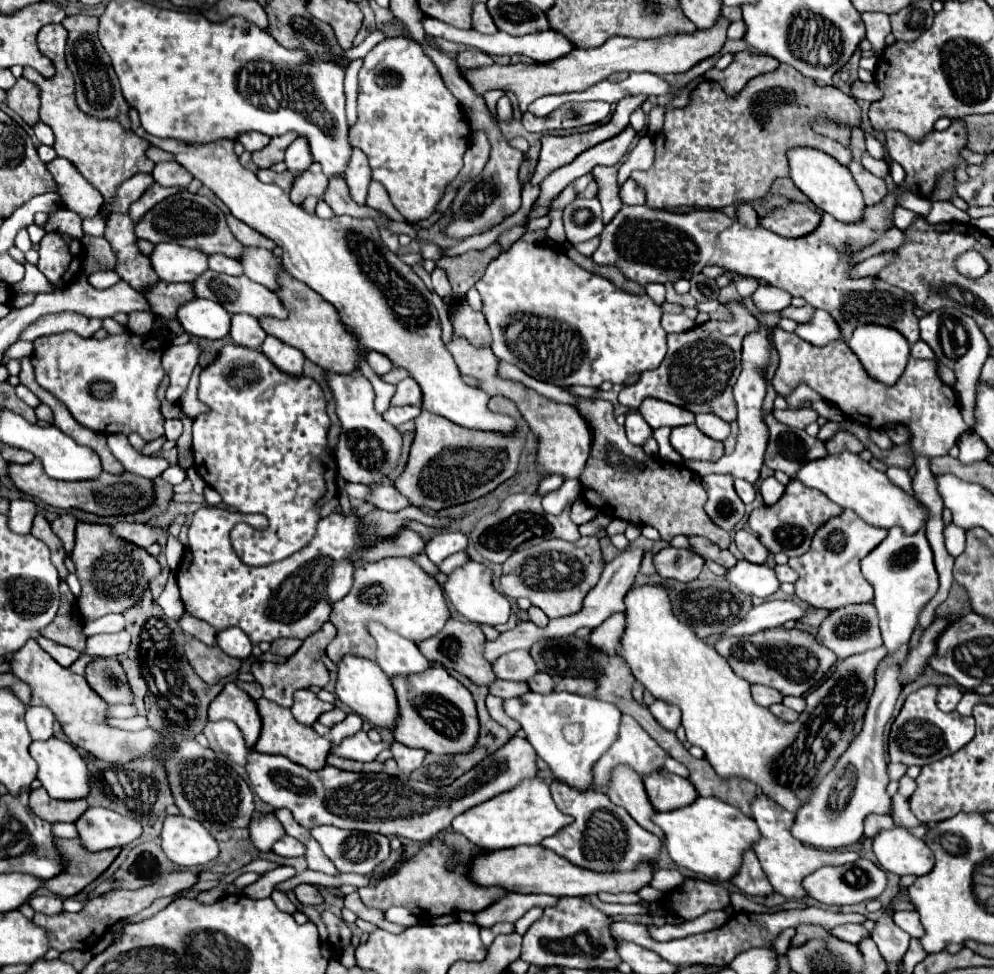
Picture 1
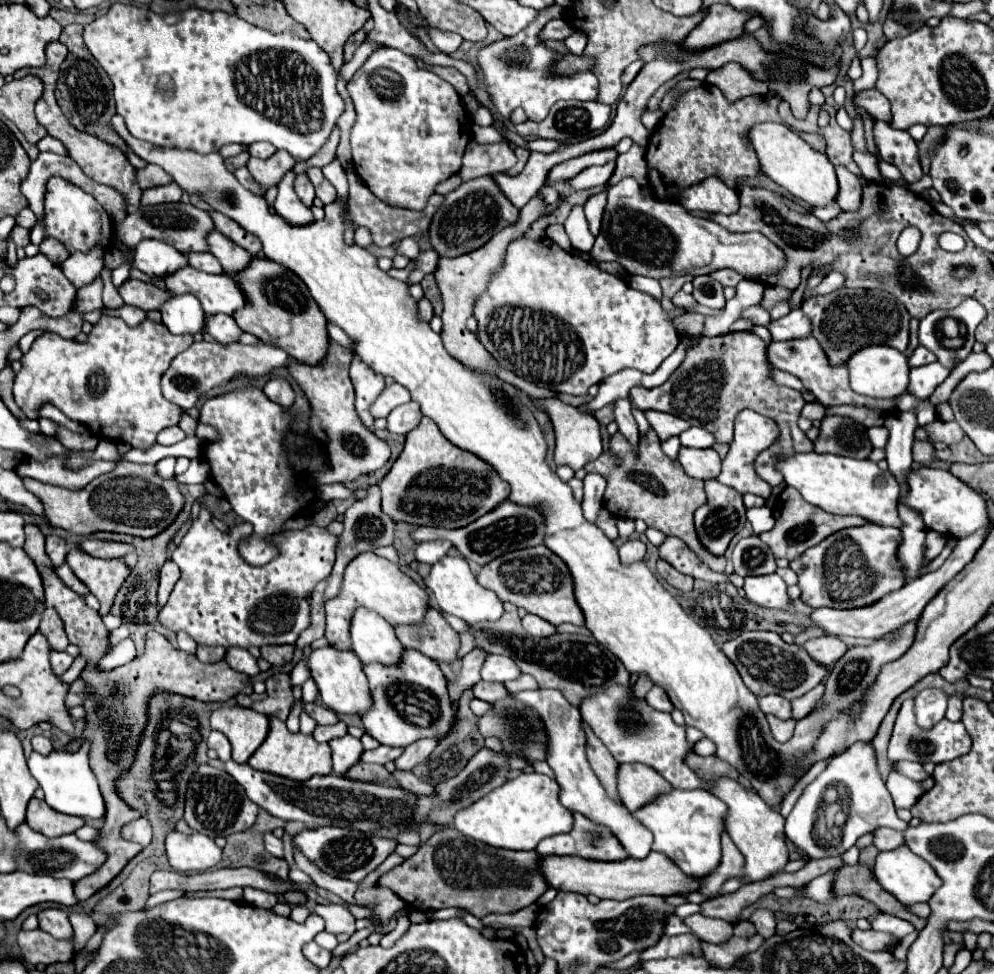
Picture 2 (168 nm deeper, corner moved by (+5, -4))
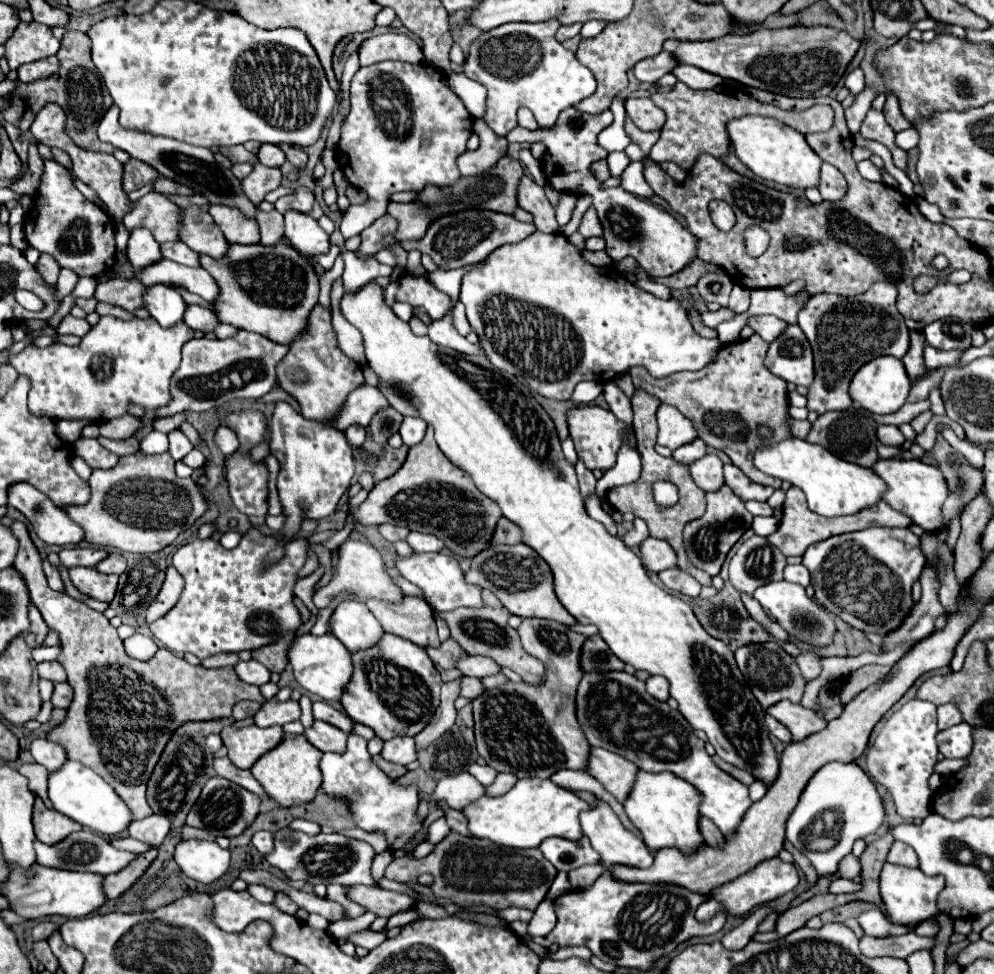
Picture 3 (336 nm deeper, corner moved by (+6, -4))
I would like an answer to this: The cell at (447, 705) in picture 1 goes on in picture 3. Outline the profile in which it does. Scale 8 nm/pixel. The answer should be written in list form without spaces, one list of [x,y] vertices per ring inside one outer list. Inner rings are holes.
[[[384,634],[384,638],[368,650],[352,654],[354,676],[342,696],[346,714],[376,732],[378,738],[416,736],[430,722],[440,704],[442,678],[424,648],[400,636]]]

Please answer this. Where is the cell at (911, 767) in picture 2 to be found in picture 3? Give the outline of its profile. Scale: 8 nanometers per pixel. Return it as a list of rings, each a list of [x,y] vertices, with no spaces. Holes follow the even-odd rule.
[[[940,760],[936,766],[934,766],[934,772],[936,774],[942,774],[942,776],[948,776],[948,774],[954,774],[956,770],[960,770],[962,766],[966,766],[966,760]]]

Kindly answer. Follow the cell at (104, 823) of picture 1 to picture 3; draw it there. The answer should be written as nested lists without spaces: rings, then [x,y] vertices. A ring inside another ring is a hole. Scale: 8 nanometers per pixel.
[[[152,814],[144,820],[132,822],[128,828],[128,836],[136,838],[144,844],[150,844],[150,846],[160,846],[162,840],[166,838],[168,830],[170,830],[170,822],[166,820],[166,816]]]

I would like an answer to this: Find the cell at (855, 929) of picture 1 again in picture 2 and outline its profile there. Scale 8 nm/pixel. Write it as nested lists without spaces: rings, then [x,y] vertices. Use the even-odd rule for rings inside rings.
[[[859,928],[853,930],[853,940],[865,950],[881,950],[881,952],[885,950],[893,952],[899,944],[899,938],[895,938],[893,934],[875,932],[875,930],[859,930]]]

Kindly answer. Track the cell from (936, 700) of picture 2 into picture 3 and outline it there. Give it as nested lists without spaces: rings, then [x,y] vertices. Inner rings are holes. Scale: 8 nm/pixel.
[[[914,698],[892,714],[884,730],[878,734],[876,742],[868,750],[866,764],[870,778],[874,778],[874,782],[882,784],[892,794],[896,810],[902,818],[922,820],[932,812],[930,802],[934,792],[928,788],[928,778],[932,774],[932,766],[936,764],[938,754],[936,732],[938,732],[936,706],[930,704],[928,700],[922,702]]]

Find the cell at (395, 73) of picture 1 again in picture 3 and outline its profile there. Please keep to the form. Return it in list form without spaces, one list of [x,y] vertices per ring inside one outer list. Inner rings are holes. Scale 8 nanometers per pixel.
[[[384,60],[360,68],[350,84],[350,114],[342,124],[338,156],[340,164],[346,166],[344,170],[348,170],[346,178],[350,180],[350,184],[364,190],[370,202],[364,206],[354,206],[352,210],[346,212],[340,224],[342,236],[352,238],[360,234],[360,230],[368,228],[374,222],[374,218],[384,216],[388,198],[394,192],[404,192],[404,190],[422,192],[426,184],[452,186],[460,178],[456,158],[462,152],[466,152],[466,142],[472,134],[474,120],[470,118],[472,116],[464,108],[462,100],[452,92],[448,76],[432,66],[414,66],[408,62]]]

